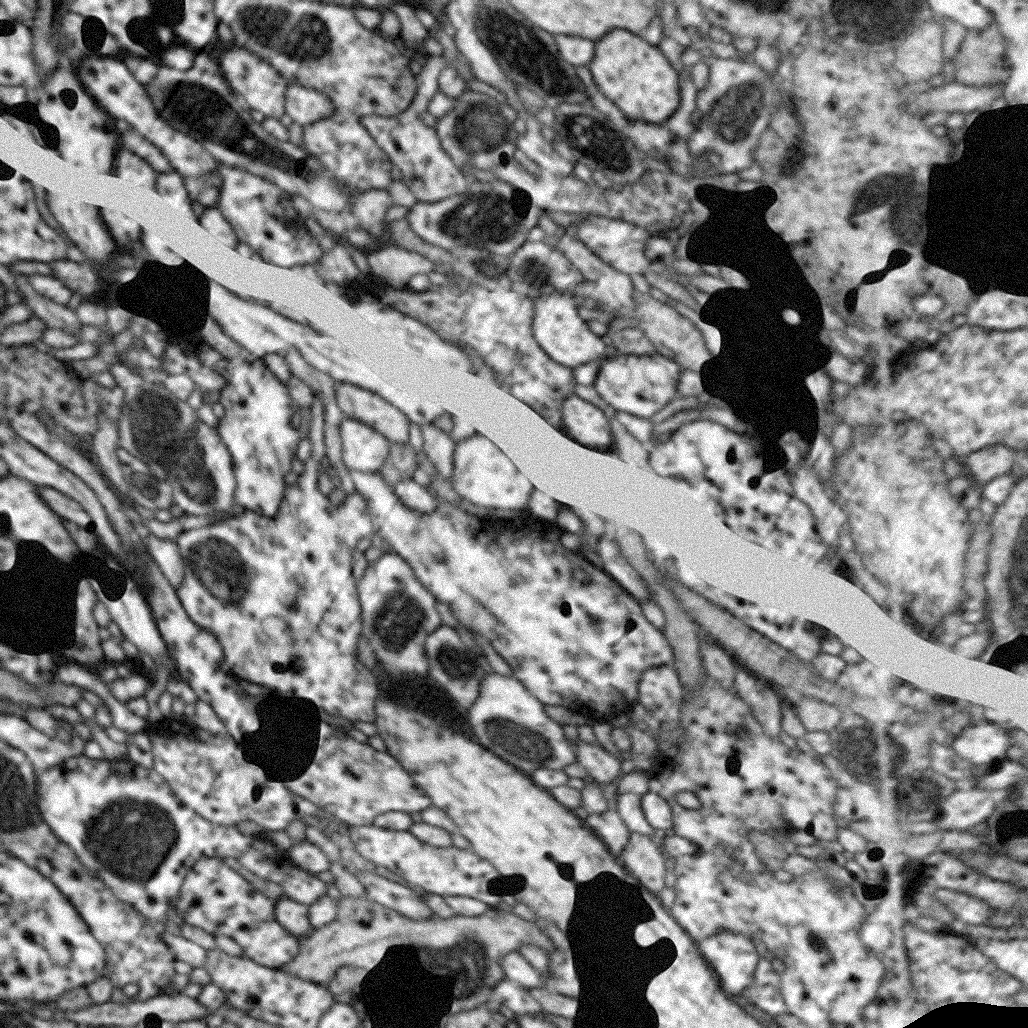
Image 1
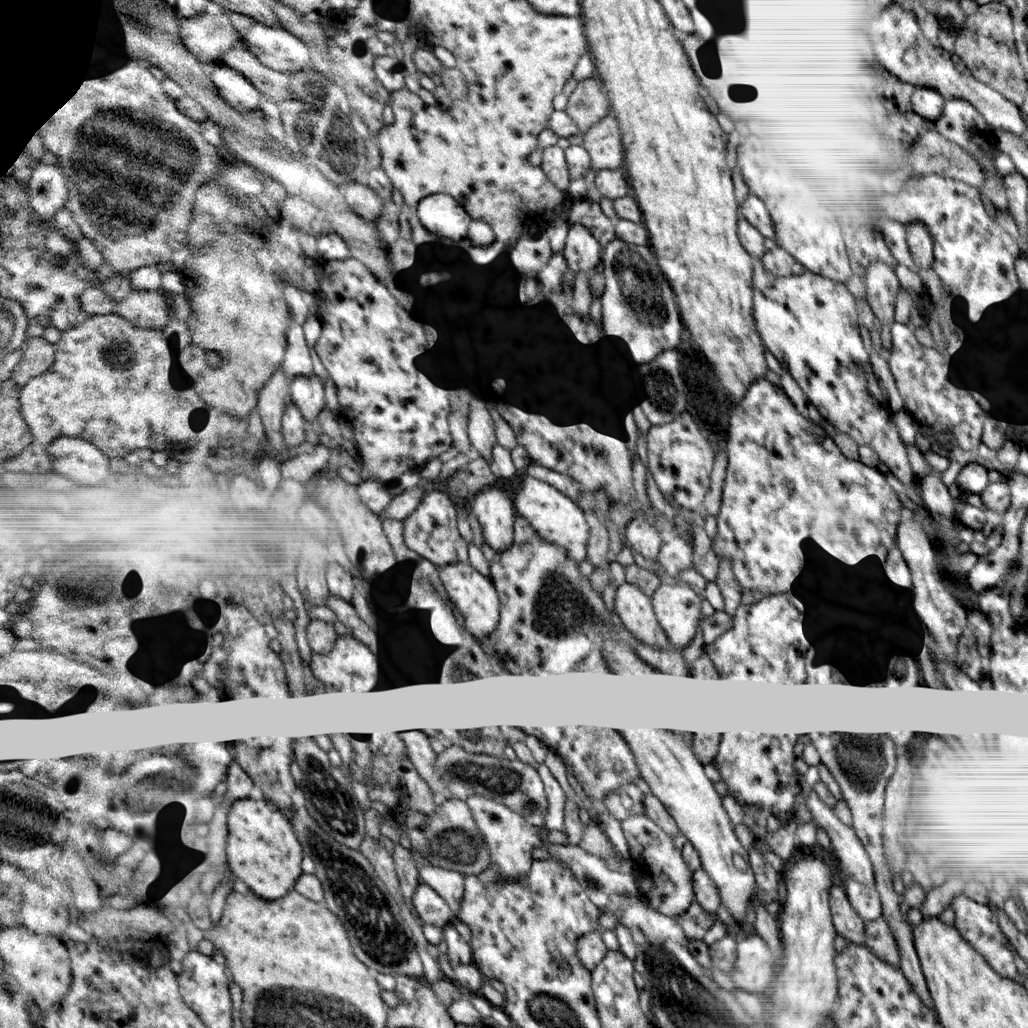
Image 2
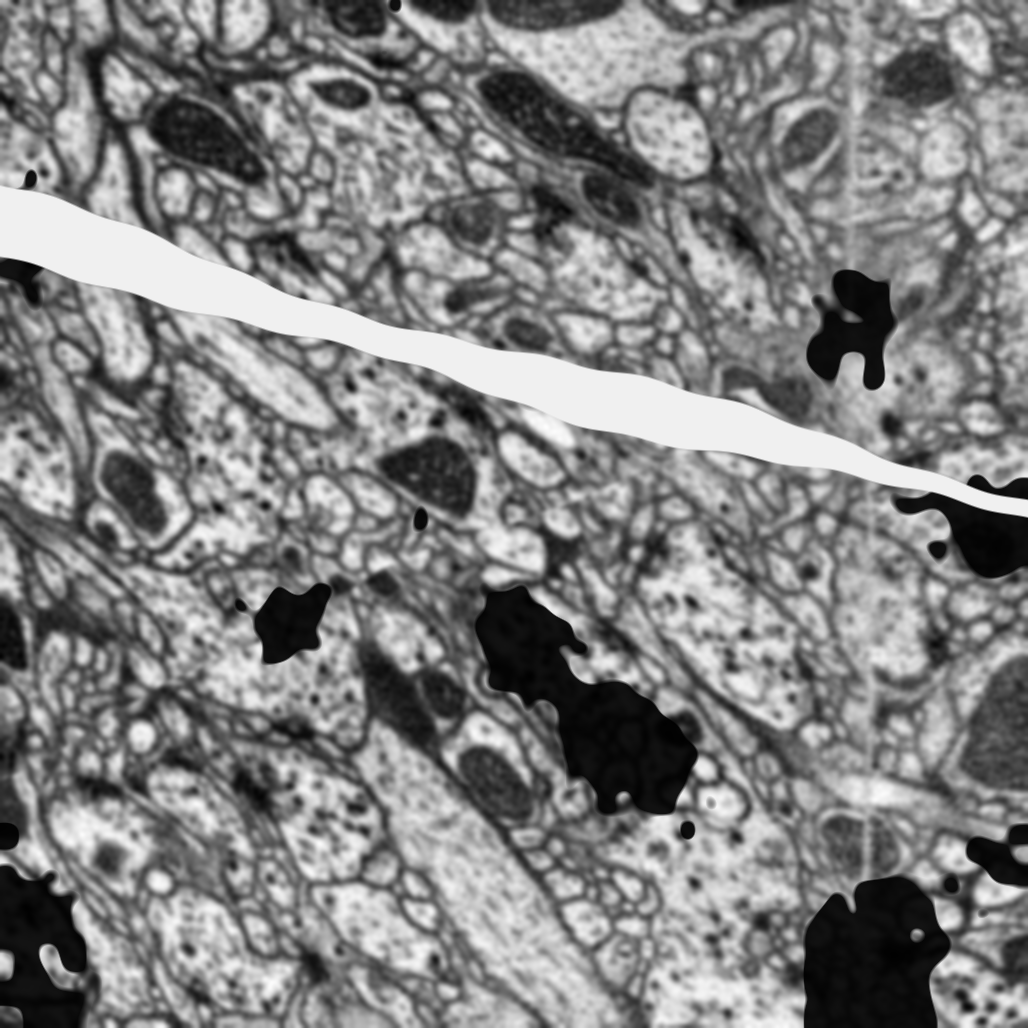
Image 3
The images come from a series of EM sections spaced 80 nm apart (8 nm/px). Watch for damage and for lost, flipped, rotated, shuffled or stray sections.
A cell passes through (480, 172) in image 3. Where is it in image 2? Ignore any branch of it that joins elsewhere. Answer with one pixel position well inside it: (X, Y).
(448, 883)

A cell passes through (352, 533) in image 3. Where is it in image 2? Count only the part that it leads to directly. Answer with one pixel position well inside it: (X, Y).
(674, 556)

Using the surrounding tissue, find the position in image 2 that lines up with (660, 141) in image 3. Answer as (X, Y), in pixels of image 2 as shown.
(272, 848)

